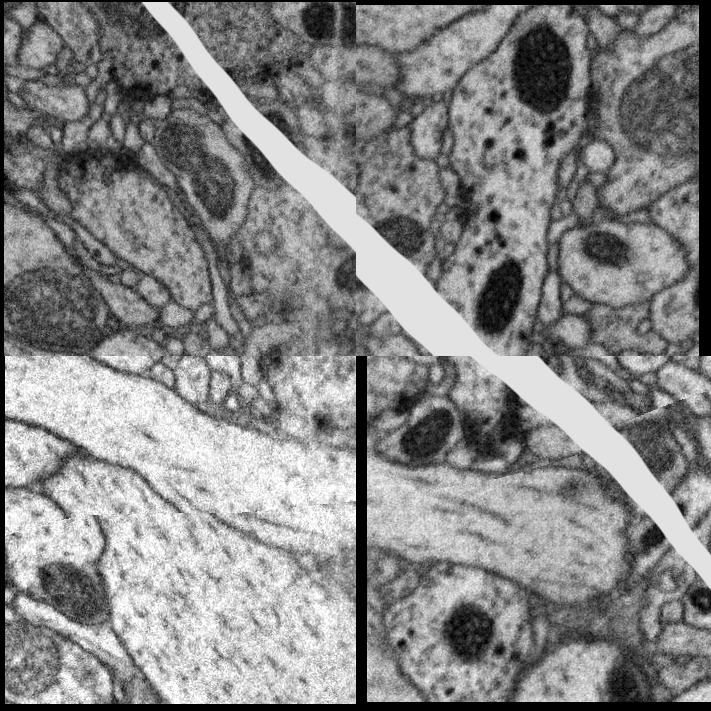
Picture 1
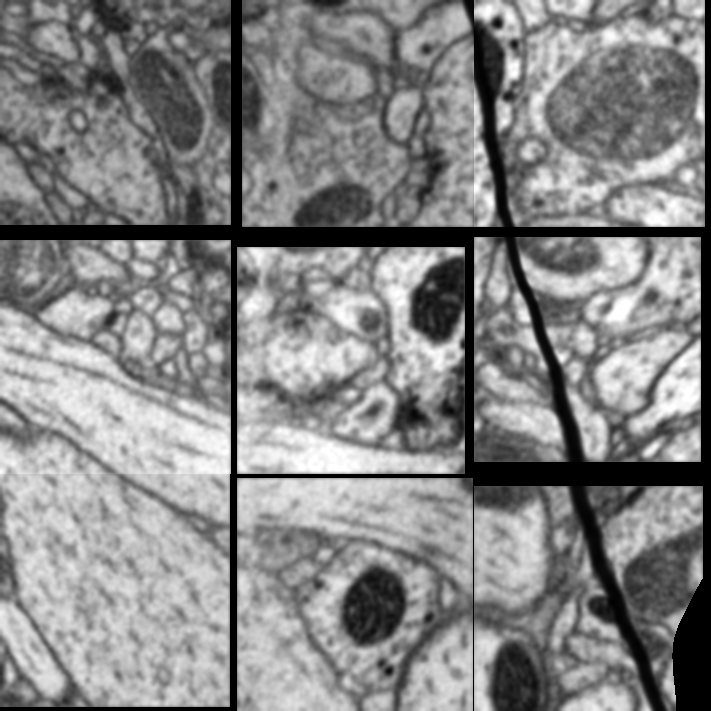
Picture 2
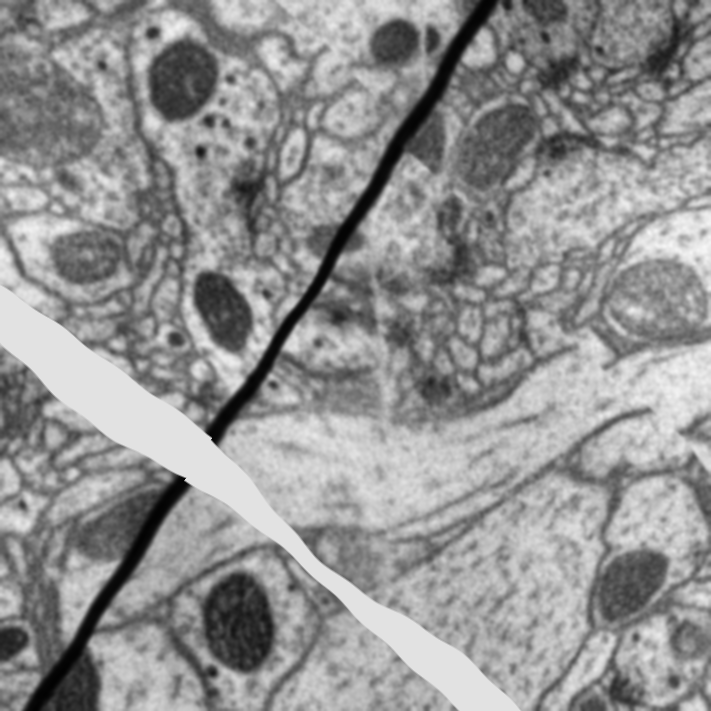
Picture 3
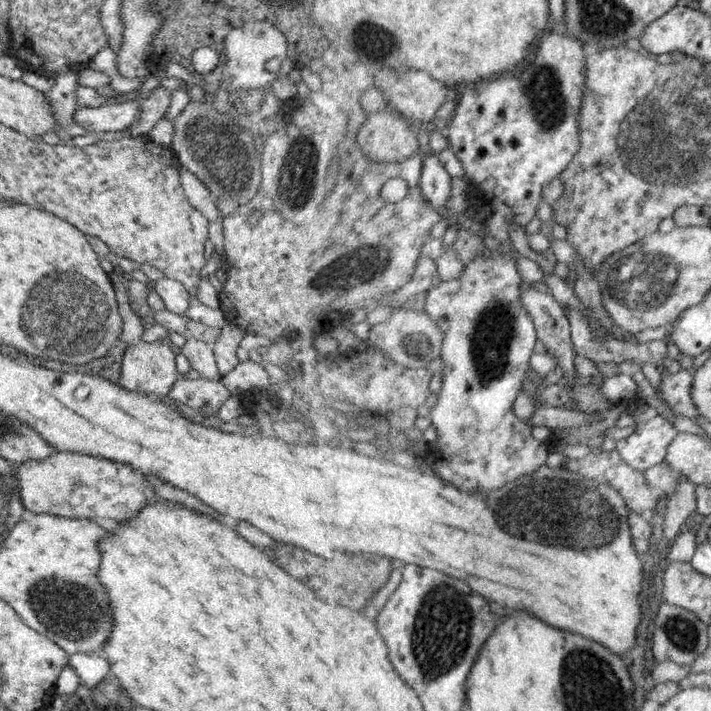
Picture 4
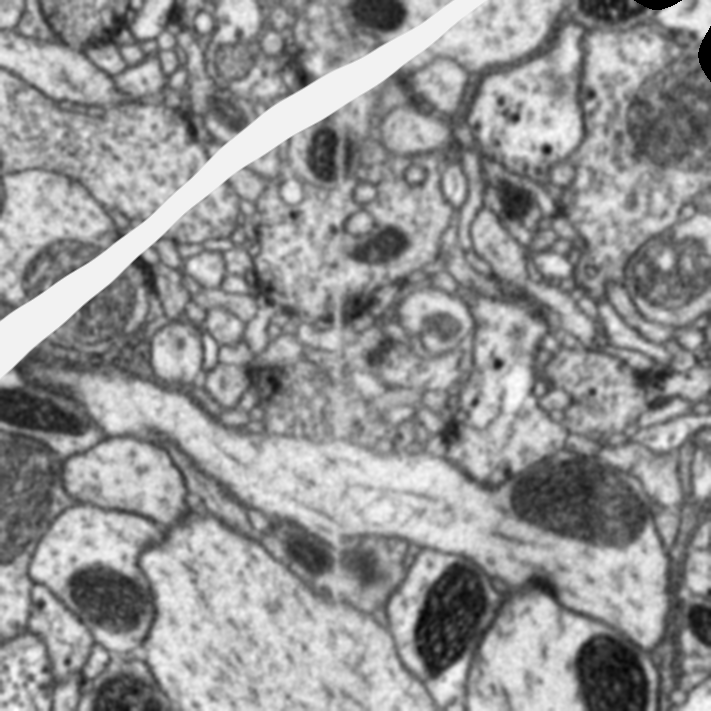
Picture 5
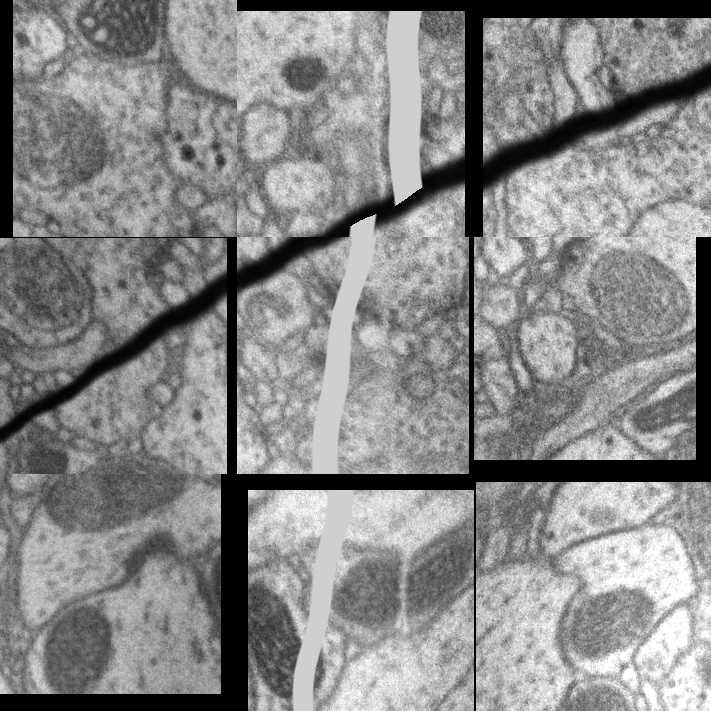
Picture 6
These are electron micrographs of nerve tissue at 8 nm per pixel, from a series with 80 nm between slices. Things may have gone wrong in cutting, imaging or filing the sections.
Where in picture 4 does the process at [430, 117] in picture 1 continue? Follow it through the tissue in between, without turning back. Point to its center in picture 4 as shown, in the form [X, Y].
[436, 182]

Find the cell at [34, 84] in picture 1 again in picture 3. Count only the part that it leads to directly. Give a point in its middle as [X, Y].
[615, 121]

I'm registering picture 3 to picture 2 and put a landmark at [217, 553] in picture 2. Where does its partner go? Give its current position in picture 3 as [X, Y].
[415, 567]

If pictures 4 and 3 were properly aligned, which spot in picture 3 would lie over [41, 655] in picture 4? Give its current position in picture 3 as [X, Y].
[636, 639]

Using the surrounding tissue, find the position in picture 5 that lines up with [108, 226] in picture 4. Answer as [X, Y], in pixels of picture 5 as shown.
[119, 190]

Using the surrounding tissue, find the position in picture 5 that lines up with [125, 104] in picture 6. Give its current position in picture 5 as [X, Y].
[609, 76]

